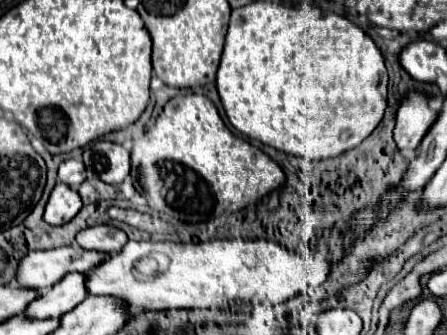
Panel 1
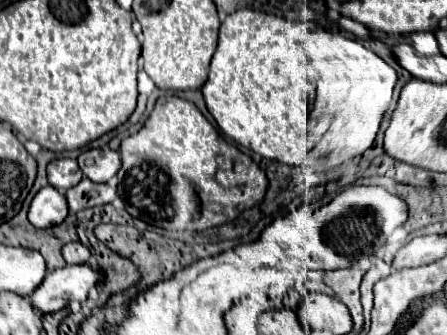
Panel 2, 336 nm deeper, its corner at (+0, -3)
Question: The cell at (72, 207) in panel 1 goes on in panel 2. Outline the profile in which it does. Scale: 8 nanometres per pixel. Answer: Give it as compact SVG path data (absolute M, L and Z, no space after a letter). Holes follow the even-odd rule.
M44 187L36 193L32 199L30 211L28 211L28 221L34 227L48 229L54 225L60 225L68 215L68 201L66 197L56 191L54 187Z

